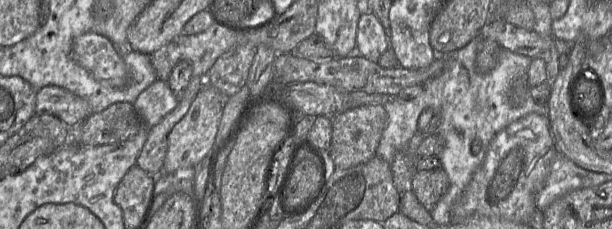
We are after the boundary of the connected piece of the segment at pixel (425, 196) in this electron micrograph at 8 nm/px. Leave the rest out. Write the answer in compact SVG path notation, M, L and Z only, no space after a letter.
M442 167L416 171L412 177L411 190L428 211L434 208L448 187L449 177Z

